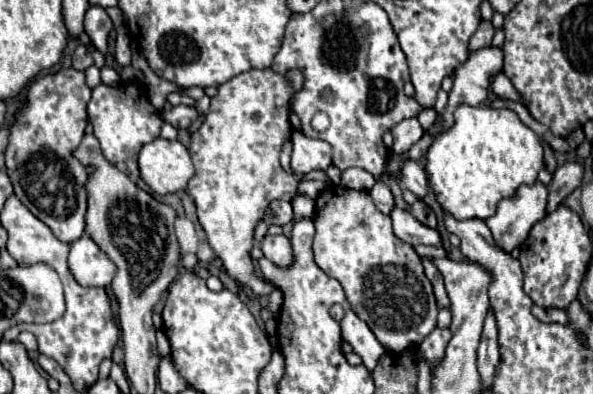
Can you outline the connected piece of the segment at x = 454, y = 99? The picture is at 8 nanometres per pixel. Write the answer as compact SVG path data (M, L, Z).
M487 46L473 54L461 64L453 78L453 88L449 92L449 102L443 112L443 124L435 124L429 132L437 136L439 132L453 126L453 112L459 104L479 106L489 92L489 76L495 76L503 68L503 52L499 48Z

